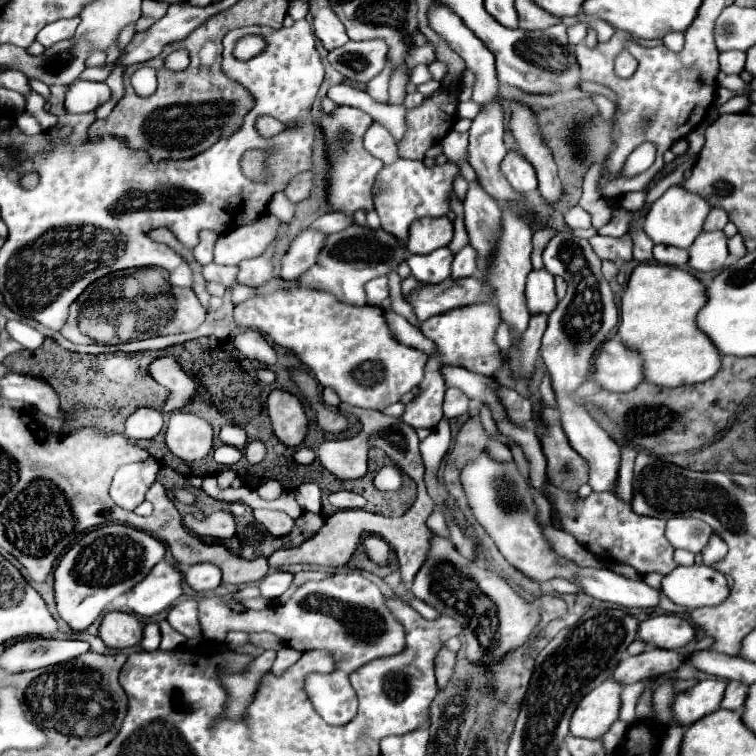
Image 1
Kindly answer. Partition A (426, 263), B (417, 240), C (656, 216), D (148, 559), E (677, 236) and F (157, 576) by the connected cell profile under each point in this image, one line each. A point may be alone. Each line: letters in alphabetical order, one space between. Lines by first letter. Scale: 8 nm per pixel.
A
B
C E
D
F

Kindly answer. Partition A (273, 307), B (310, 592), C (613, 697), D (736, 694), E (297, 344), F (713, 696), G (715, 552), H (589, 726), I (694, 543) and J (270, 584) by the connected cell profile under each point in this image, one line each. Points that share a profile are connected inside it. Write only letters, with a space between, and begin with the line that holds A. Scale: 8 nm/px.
A E
B
C H
D
F
G
I
J

